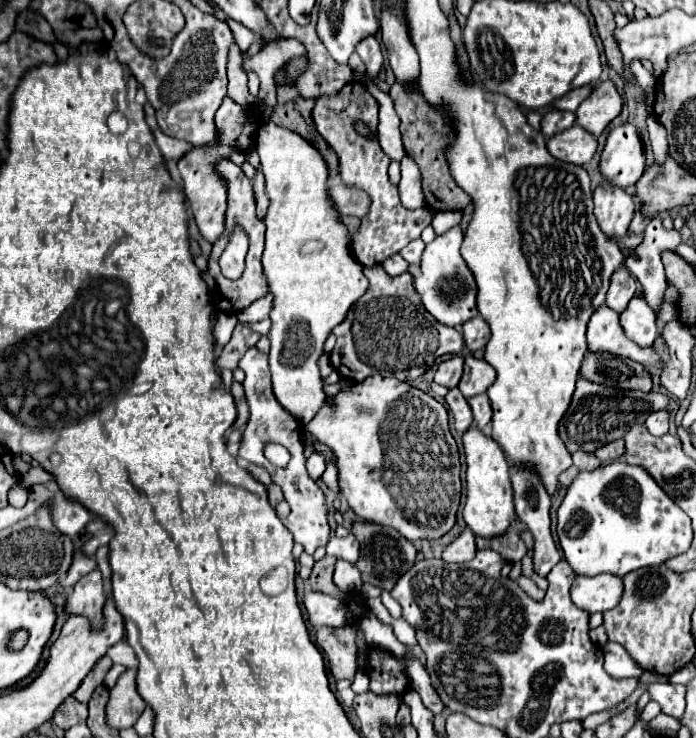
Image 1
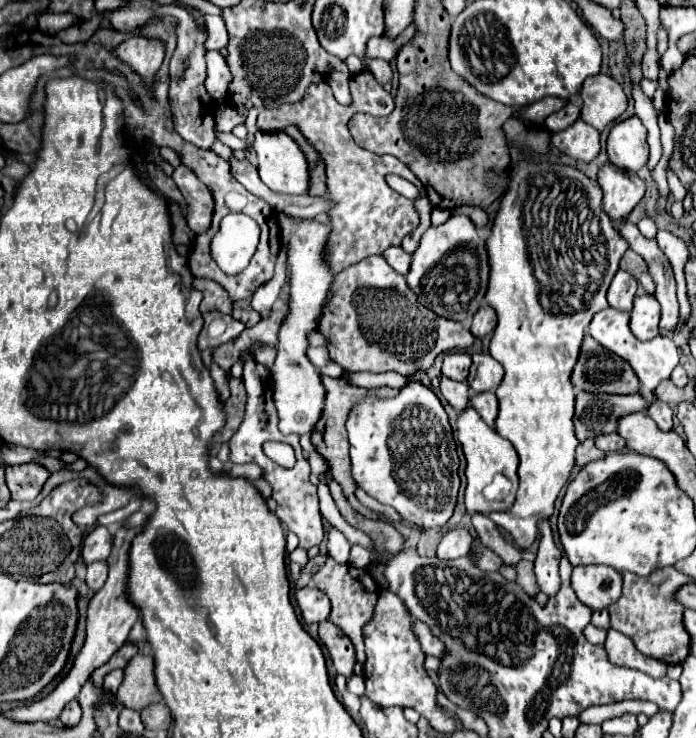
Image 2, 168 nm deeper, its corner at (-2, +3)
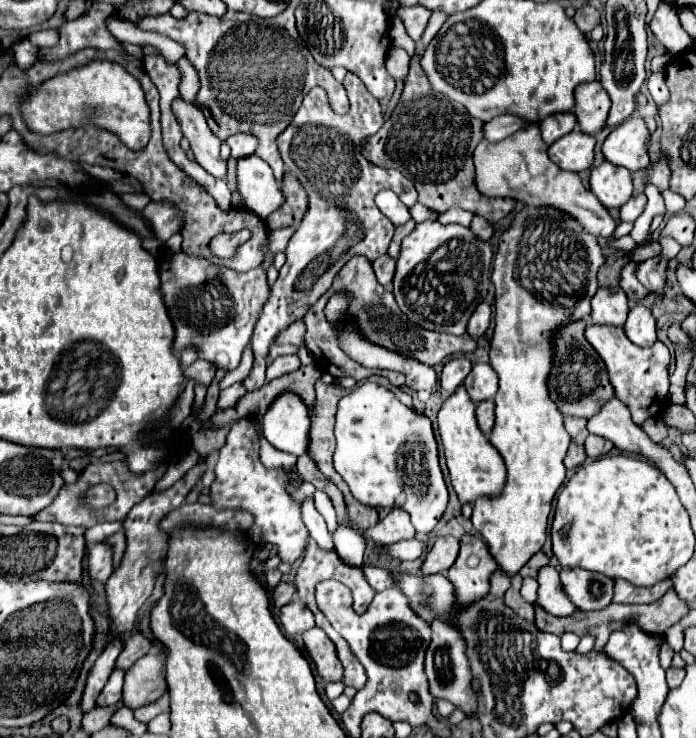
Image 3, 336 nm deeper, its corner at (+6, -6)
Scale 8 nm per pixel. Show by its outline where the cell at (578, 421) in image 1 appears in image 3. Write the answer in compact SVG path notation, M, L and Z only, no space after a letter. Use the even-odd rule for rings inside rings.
M566 417L564 425L566 425L566 431L570 433L572 441L574 443L584 443L584 439L588 437L588 429L586 429L586 423L588 419L580 419L580 417Z

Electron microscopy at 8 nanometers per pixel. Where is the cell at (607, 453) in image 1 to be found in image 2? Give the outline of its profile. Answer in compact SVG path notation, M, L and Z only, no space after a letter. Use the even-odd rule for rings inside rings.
M612 432L612 434L602 434L602 436L598 436L598 438L596 438L596 446L598 446L600 450L604 450L604 452L620 452L620 450L624 450L626 442L624 442L624 438L620 438L616 432Z

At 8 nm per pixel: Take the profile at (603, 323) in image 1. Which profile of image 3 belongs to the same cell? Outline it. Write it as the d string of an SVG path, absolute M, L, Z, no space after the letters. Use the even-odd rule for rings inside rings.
M588 325L586 339L602 357L608 367L608 377L612 379L616 397L626 403L632 413L636 425L642 425L648 417L656 417L664 411L668 401L668 387L670 387L670 349L656 341L652 347L638 347L626 335L622 327L604 327L604 325Z

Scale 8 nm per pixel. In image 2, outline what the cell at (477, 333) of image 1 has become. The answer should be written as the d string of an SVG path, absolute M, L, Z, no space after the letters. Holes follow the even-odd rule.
M482 304L480 310L474 314L474 320L472 320L472 326L470 326L470 332L476 336L476 338L484 338L488 336L494 328L496 328L496 312L492 306L488 304Z

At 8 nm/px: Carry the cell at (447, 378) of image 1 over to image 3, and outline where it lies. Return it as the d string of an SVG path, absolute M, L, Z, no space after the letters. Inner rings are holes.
M456 357L456 359L450 359L444 369L442 369L442 375L440 375L440 387L442 387L442 393L444 395L452 395L452 391L456 391L456 387L462 385L462 381L466 379L466 375L470 373L472 369L472 363L464 357Z

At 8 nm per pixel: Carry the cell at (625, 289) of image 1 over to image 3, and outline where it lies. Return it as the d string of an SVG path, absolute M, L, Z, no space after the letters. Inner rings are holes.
M600 287L592 297L592 323L622 327L628 317L628 299L620 287Z

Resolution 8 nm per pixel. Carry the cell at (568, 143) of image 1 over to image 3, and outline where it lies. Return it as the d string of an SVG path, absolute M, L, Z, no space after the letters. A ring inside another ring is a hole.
M578 129L560 137L548 147L548 157L566 171L580 173L590 169L594 163L594 137L586 135Z

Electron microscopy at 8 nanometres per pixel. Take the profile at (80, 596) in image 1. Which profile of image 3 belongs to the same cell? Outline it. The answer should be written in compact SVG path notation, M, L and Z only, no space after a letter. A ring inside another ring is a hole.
M98 543L88 553L88 575L92 581L104 583L112 575L112 551L108 545Z

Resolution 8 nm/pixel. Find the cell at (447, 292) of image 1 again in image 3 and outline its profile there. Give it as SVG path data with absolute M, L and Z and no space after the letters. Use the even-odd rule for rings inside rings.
M424 221L418 223L416 229L402 241L402 251L396 265L394 275L394 297L402 313L418 327L440 331L440 333L452 333L452 335L464 335L466 323L474 309L480 305L482 297L490 297L490 263L492 263L492 247L490 243L476 239L476 235L462 225L442 225L440 221ZM438 251L444 251L438 255ZM438 255L438 257L436 257ZM470 283L470 291L466 285Z

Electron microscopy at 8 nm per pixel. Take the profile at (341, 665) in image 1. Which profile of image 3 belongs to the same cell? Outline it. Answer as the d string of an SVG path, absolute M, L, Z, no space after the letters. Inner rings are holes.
M314 627L304 633L304 645L308 655L312 657L316 665L316 673L326 679L326 681L342 681L344 677L344 667L338 659L334 643L328 639L328 635Z

